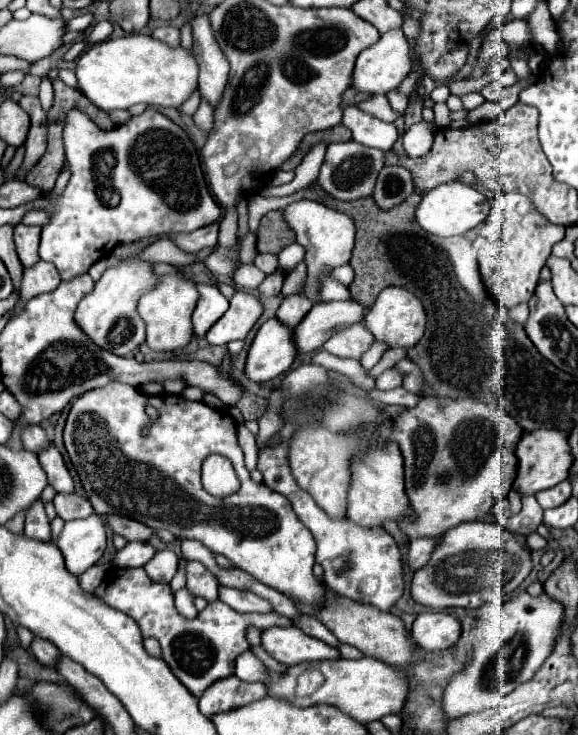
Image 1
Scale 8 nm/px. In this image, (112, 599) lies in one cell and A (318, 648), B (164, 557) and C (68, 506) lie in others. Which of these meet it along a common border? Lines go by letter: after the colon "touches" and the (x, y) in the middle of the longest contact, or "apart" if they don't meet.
A: touches (276, 625)
B: touches (154, 580)
C: apart

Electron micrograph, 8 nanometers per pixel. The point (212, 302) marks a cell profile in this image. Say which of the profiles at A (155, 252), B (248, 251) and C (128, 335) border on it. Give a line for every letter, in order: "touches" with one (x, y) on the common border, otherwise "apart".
A: apart
B: apart
C: apart

